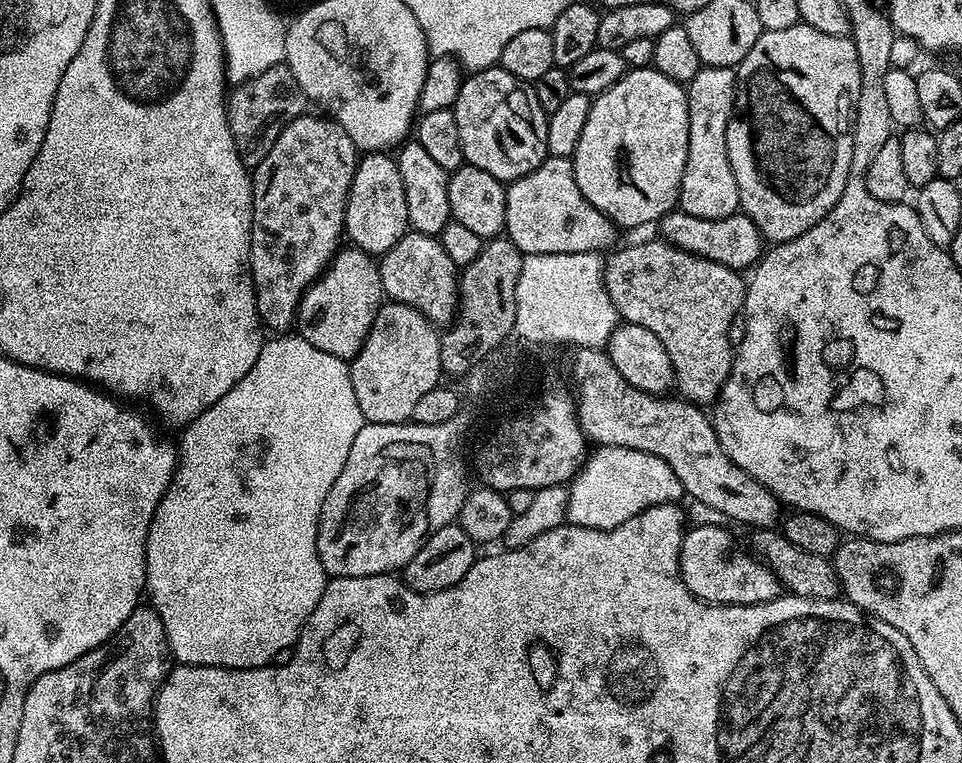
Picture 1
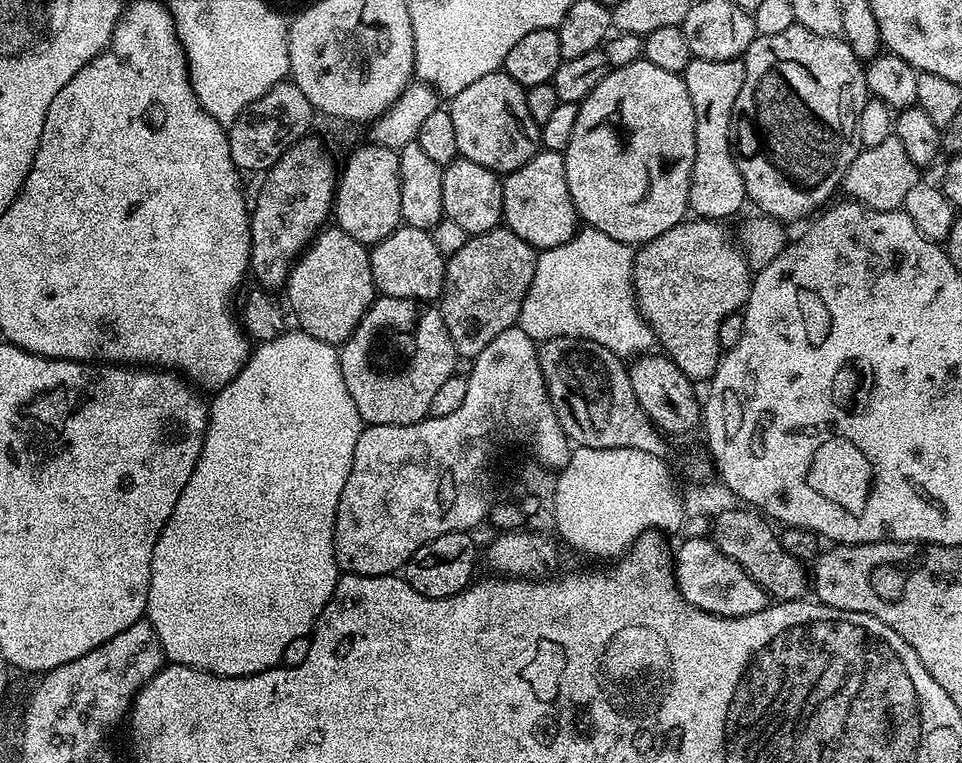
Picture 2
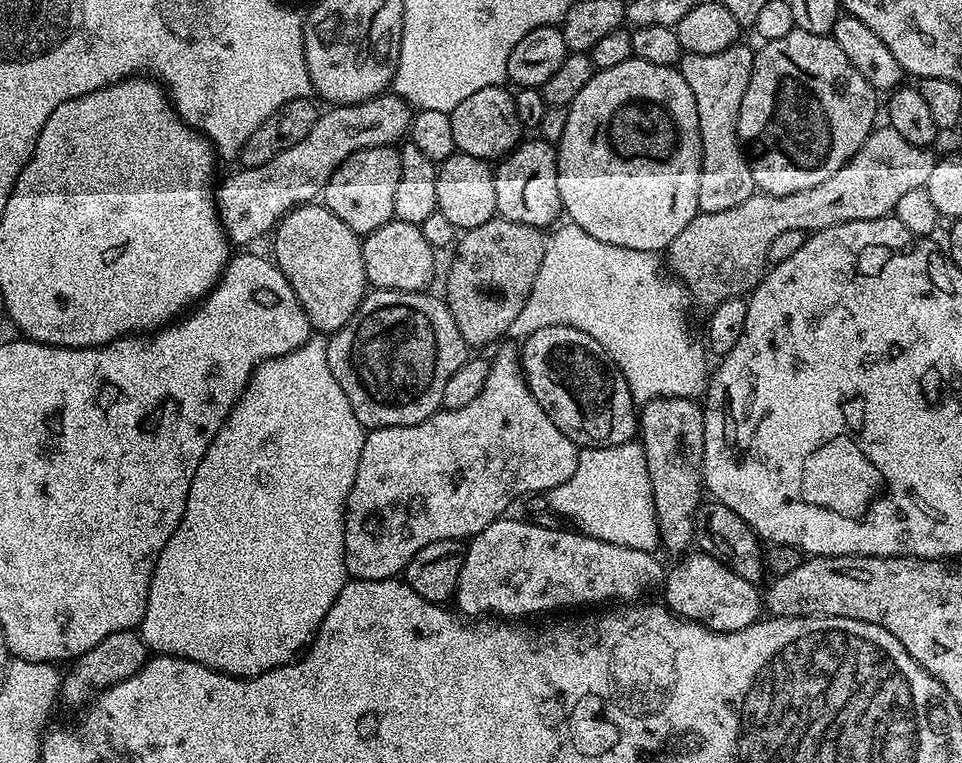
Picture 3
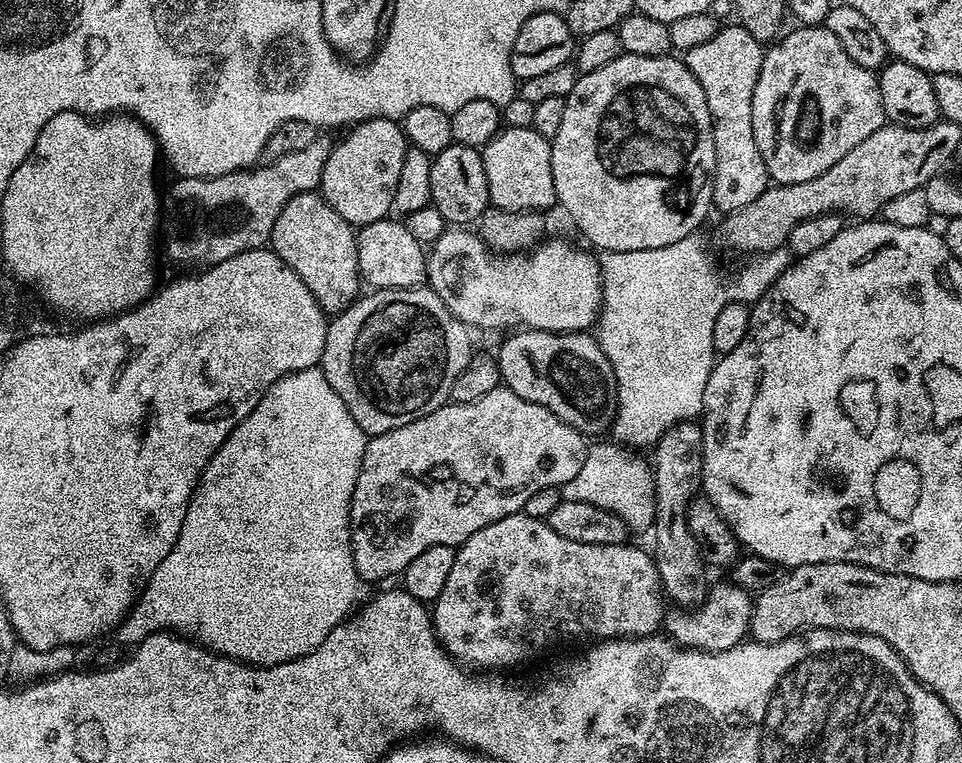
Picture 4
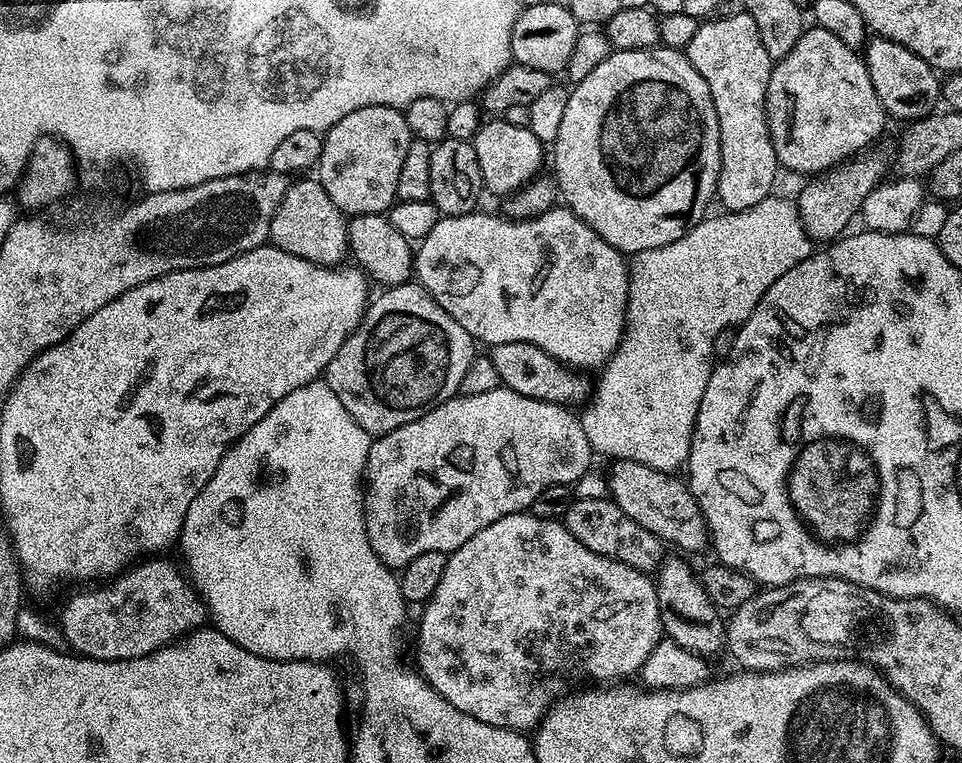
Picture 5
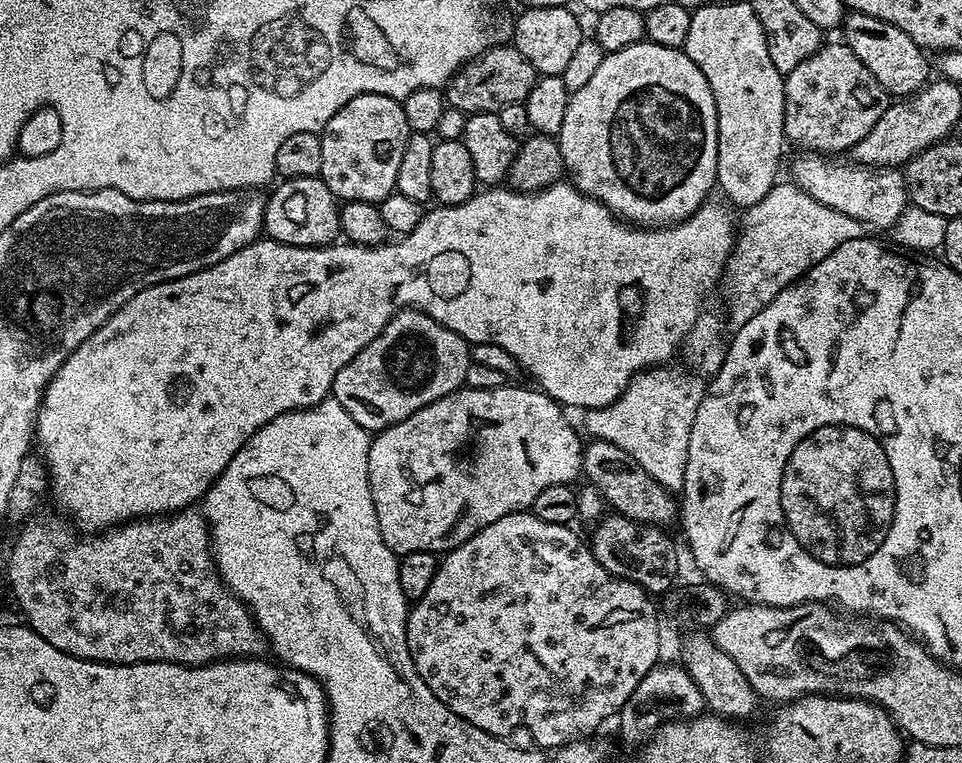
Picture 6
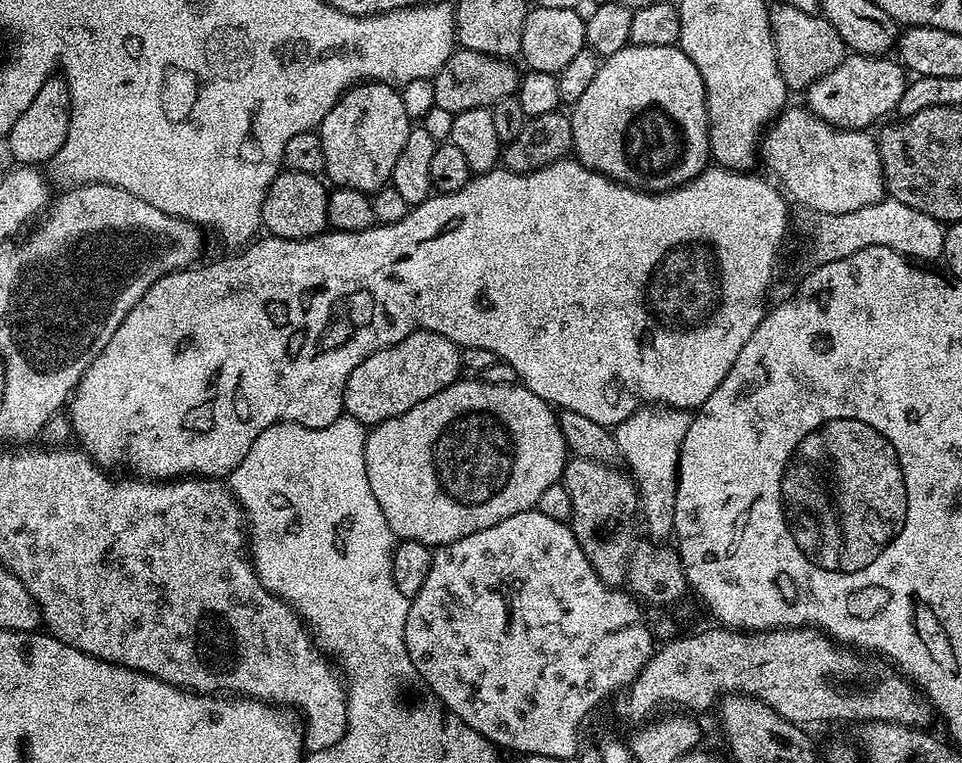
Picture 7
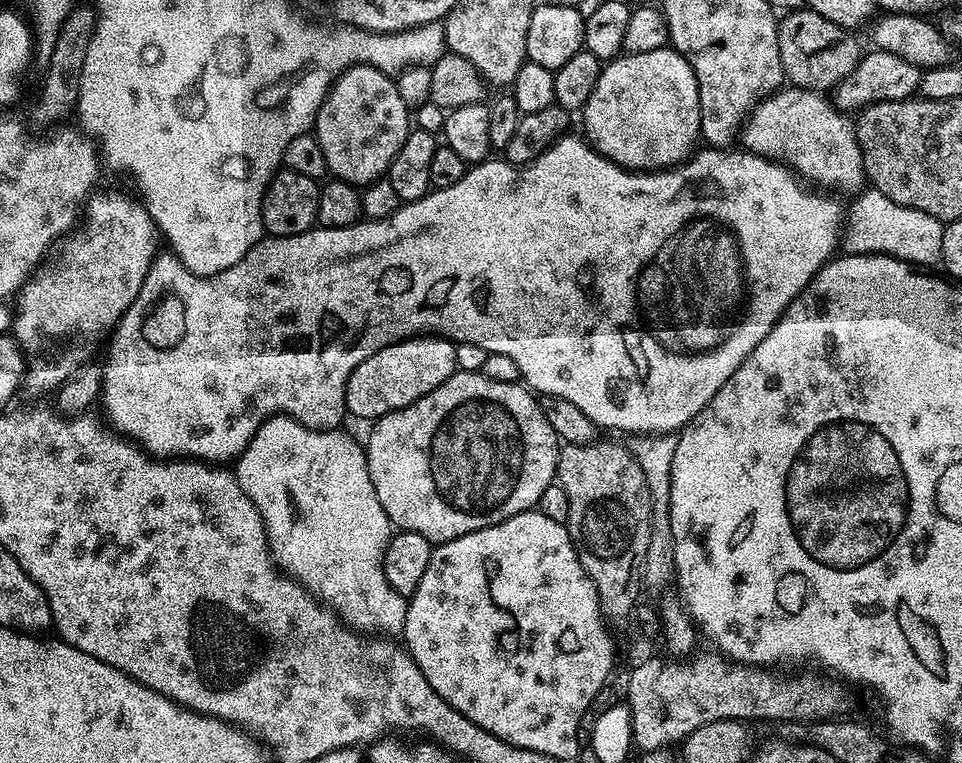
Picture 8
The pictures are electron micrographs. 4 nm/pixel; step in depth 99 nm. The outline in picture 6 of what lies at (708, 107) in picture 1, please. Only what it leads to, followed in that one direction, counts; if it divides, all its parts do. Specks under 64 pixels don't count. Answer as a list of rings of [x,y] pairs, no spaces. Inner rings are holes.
[[[706,2],[701,8],[693,11],[690,18],[690,34],[686,34],[686,42],[682,51],[702,70],[706,82],[710,82],[710,90],[714,94],[714,106],[718,118],[718,166],[716,167],[716,183],[719,191],[724,191],[741,209],[747,210],[766,194],[778,182],[776,176],[780,172],[780,155],[786,149],[784,135],[784,76],[770,62],[770,50],[766,46],[766,34],[762,30],[762,22],[758,22],[758,14],[754,14],[751,3],[744,4],[712,4]]]

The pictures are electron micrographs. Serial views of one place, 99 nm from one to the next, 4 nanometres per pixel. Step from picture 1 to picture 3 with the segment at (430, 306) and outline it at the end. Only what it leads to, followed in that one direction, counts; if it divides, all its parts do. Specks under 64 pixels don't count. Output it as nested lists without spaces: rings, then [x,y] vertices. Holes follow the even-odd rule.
[[[393,218],[386,226],[378,226],[370,235],[362,240],[362,262],[366,266],[366,278],[373,289],[392,288],[395,292],[423,292],[429,287],[428,283],[436,276],[437,249],[426,242],[420,225],[402,222]]]

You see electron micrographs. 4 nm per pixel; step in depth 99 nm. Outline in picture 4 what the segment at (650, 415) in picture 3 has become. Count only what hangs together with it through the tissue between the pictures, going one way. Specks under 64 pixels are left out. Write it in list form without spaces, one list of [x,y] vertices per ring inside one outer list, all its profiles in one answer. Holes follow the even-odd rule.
[[[685,422],[660,439],[650,456],[652,481],[656,484],[656,552],[654,559],[660,575],[660,587],[673,605],[695,609],[703,604],[710,587],[710,579],[704,571],[706,565],[690,534],[688,508],[697,499],[704,479],[704,430],[699,423]]]

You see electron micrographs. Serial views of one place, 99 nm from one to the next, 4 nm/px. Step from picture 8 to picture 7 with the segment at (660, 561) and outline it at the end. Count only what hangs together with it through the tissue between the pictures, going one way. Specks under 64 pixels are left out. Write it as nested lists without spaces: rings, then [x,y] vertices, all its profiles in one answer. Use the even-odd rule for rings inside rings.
[[[645,406],[640,408],[630,418],[615,425],[614,435],[618,442],[618,450],[630,473],[642,501],[642,516],[648,519],[648,532],[653,541],[659,542],[663,536],[671,537],[674,529],[674,502],[676,501],[676,476],[680,472],[680,451],[682,442],[686,438],[686,430],[690,430],[693,413],[683,408],[670,408],[667,406]]]

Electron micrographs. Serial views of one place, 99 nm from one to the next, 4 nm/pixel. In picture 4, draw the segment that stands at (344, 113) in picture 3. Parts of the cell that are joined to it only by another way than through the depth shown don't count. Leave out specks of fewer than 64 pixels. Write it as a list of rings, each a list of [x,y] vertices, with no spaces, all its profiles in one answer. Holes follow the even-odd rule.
[[[318,138],[314,142],[310,142],[310,146],[306,146],[306,150],[296,150],[294,154],[286,154],[286,158],[278,158],[273,164],[261,163],[259,166],[251,168],[240,168],[237,172],[230,174],[222,174],[221,176],[210,176],[208,178],[194,178],[193,176],[185,176],[177,179],[176,185],[172,188],[172,196],[176,199],[176,204],[180,207],[180,233],[172,236],[168,240],[168,256],[172,260],[177,260],[180,264],[200,264],[196,266],[211,266],[218,262],[226,262],[226,258],[234,258],[234,254],[242,254],[249,252],[255,248],[263,248],[272,239],[272,231],[274,230],[274,222],[278,218],[278,214],[282,214],[282,206],[286,206],[286,202],[290,202],[290,198],[294,198],[303,192],[315,192],[320,187],[320,179],[322,178],[322,170],[326,166],[326,158],[330,158],[332,153],[333,141],[331,139],[324,140]]]

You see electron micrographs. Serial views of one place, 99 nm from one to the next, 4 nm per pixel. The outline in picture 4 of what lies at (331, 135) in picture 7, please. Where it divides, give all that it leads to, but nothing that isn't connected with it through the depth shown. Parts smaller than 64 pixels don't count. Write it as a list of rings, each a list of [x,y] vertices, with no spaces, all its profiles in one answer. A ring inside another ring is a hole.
[[[374,118],[361,120],[344,134],[344,141],[333,143],[330,158],[326,158],[318,191],[350,225],[363,226],[385,219],[393,211],[394,190],[398,190],[398,177],[402,175],[402,158],[406,158],[410,147],[403,127],[394,120]]]

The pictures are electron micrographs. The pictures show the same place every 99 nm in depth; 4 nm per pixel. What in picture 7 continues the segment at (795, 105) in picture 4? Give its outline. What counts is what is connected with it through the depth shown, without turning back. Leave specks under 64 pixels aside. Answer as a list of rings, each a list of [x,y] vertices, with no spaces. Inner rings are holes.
[[[845,55],[841,64],[822,74],[822,78],[818,78],[806,89],[808,111],[836,128],[871,129],[875,120],[883,121],[887,112],[896,112],[898,102],[910,82],[905,69],[895,59],[888,59],[892,58]]]

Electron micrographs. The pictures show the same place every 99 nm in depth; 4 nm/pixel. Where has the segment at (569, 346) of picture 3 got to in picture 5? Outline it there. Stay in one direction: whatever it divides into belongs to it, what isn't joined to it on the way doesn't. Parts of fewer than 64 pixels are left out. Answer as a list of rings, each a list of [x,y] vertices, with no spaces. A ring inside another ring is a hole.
[[[524,342],[494,344],[491,345],[490,355],[495,368],[498,369],[501,385],[506,388],[513,388],[518,394],[565,406],[576,406],[572,404],[580,403],[583,405],[589,399],[590,388],[588,392],[586,381],[579,380],[576,377],[579,375],[573,374],[560,361],[555,360],[550,354],[546,354],[541,348],[533,344]]]

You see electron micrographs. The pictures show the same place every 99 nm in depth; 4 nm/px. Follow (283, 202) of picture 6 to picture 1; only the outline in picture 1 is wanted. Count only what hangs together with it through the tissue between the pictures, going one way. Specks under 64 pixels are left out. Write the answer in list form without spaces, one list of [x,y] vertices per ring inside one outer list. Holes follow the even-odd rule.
[[[344,246],[301,298],[294,324],[310,346],[334,354],[341,362],[350,362],[362,350],[362,342],[366,342],[366,334],[370,334],[370,326],[374,326],[374,318],[385,300],[379,263],[358,247]]]

